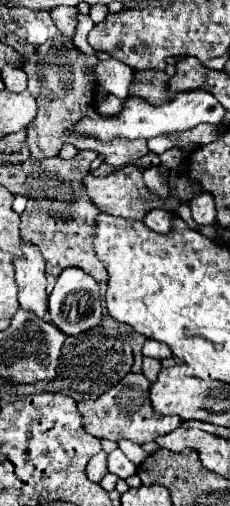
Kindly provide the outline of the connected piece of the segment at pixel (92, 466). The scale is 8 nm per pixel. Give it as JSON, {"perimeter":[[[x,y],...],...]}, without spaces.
{"perimeter":[[[100,451],[96,453],[90,461],[88,461],[88,467],[86,467],[86,475],[90,481],[94,483],[100,483],[102,477],[108,473],[108,467],[106,467],[106,453]]]}

